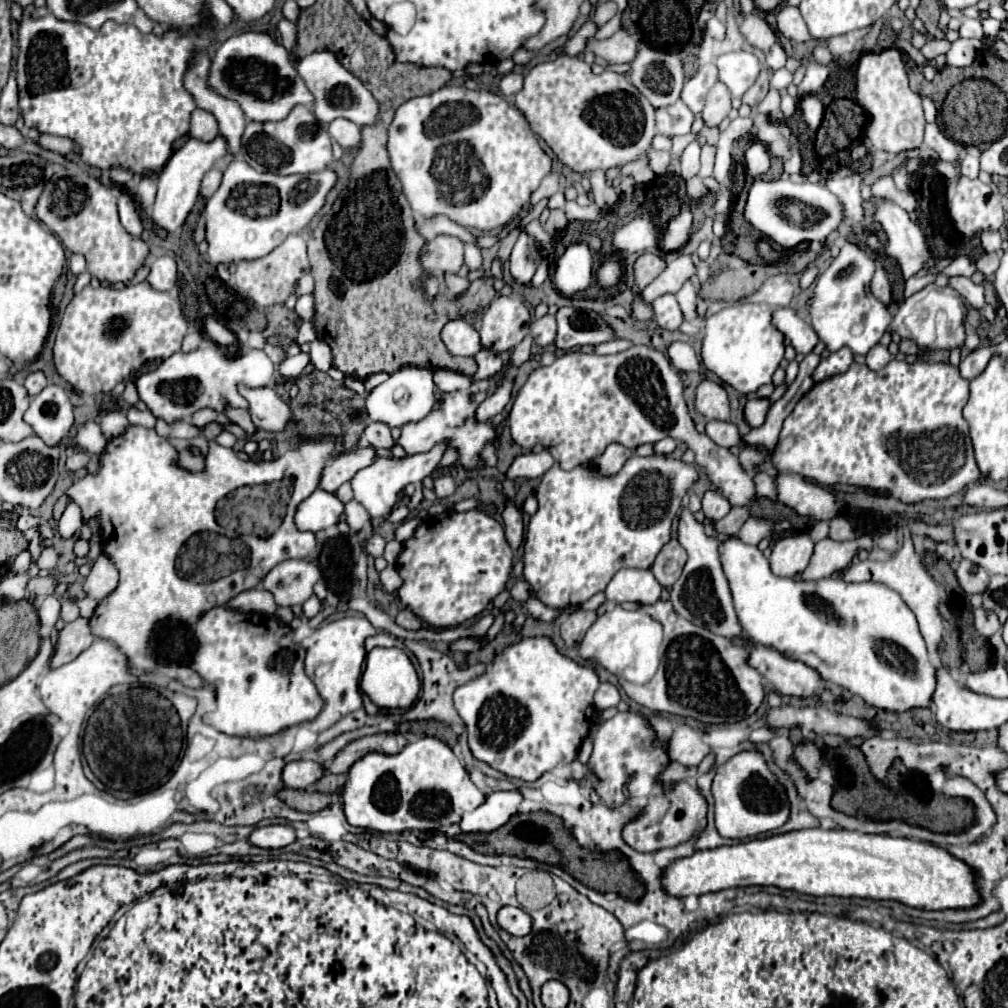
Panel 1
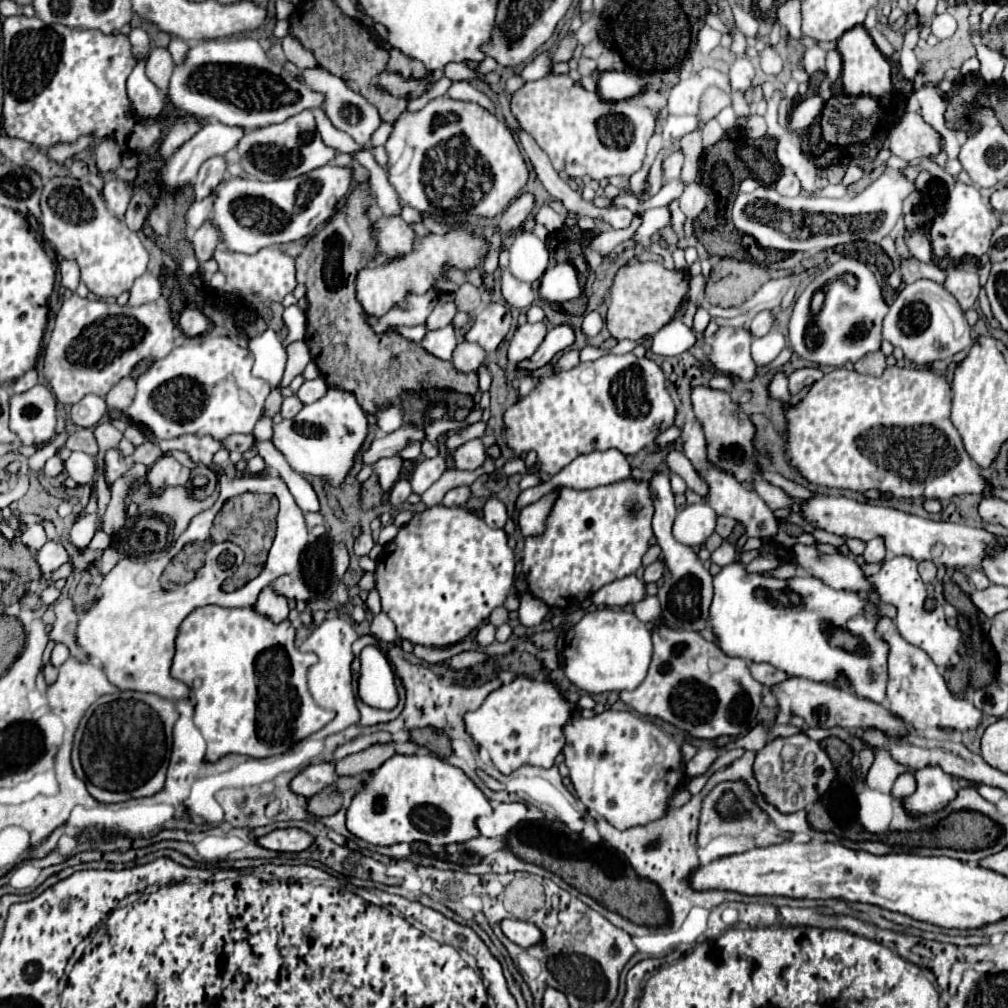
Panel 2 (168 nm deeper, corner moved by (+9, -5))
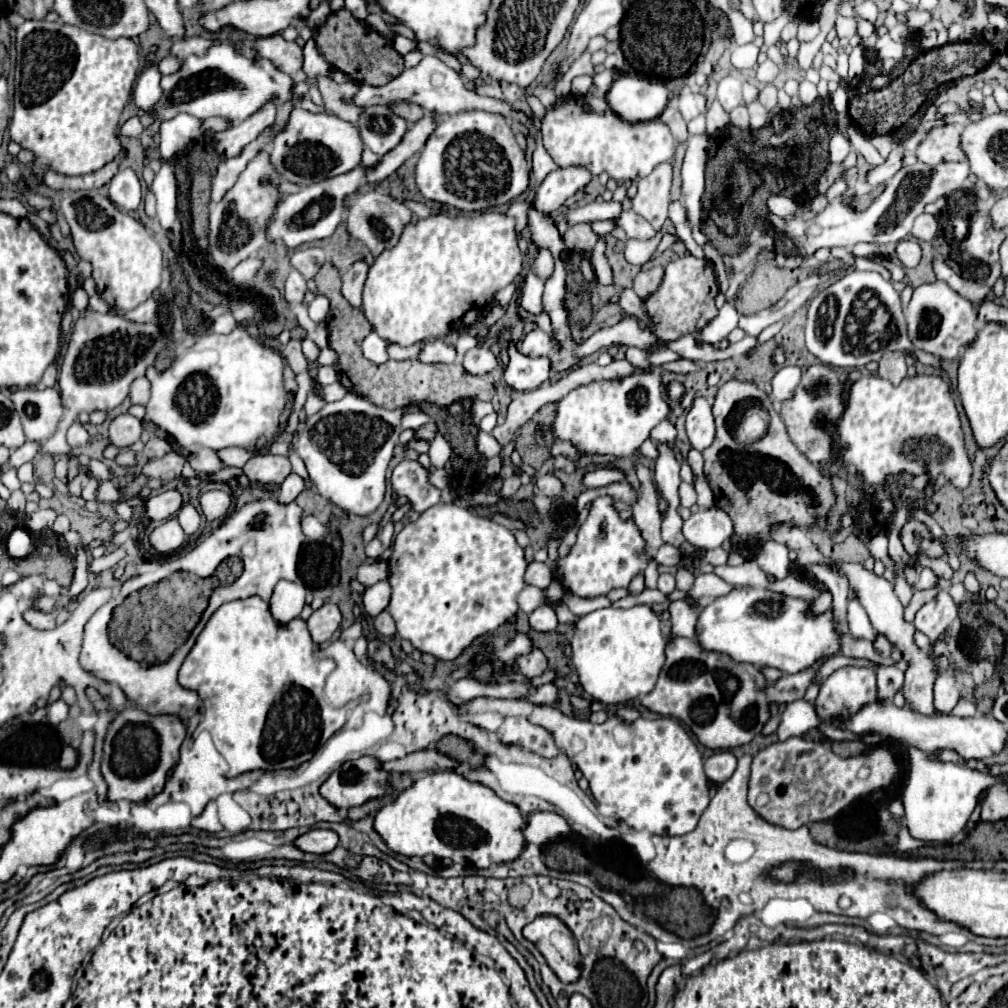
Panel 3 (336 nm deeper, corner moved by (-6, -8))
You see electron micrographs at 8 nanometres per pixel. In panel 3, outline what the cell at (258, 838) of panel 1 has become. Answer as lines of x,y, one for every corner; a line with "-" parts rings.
308,830
294,842
300,850
312,852
312,854
328,854
338,846
338,834
334,830

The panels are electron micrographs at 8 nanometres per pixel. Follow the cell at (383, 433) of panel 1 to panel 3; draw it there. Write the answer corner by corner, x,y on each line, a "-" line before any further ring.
402,460
392,472
392,488
398,496
406,496
412,510
424,512
440,502
440,490
430,484
426,468
414,460

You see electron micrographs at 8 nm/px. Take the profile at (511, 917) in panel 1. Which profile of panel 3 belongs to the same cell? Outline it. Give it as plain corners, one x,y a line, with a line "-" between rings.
550,914
534,918
528,926
524,926
524,938
534,942
562,982
578,982
582,972
582,956
572,930
560,918

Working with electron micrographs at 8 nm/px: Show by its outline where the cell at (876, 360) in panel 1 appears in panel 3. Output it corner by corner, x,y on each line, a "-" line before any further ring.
886,352
880,360
878,374
892,384
900,384
906,378
906,354
904,352

